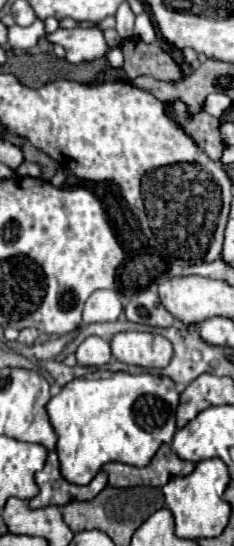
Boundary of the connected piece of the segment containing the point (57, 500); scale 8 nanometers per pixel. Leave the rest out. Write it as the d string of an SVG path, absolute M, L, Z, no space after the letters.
M50 451L44 469L38 471L36 475L36 483L40 487L40 493L34 499L30 499L32 509L40 509L48 505L62 507L70 501L90 501L106 487L108 479L106 473L100 471L88 485L68 483L60 473L60 461L56 451Z

